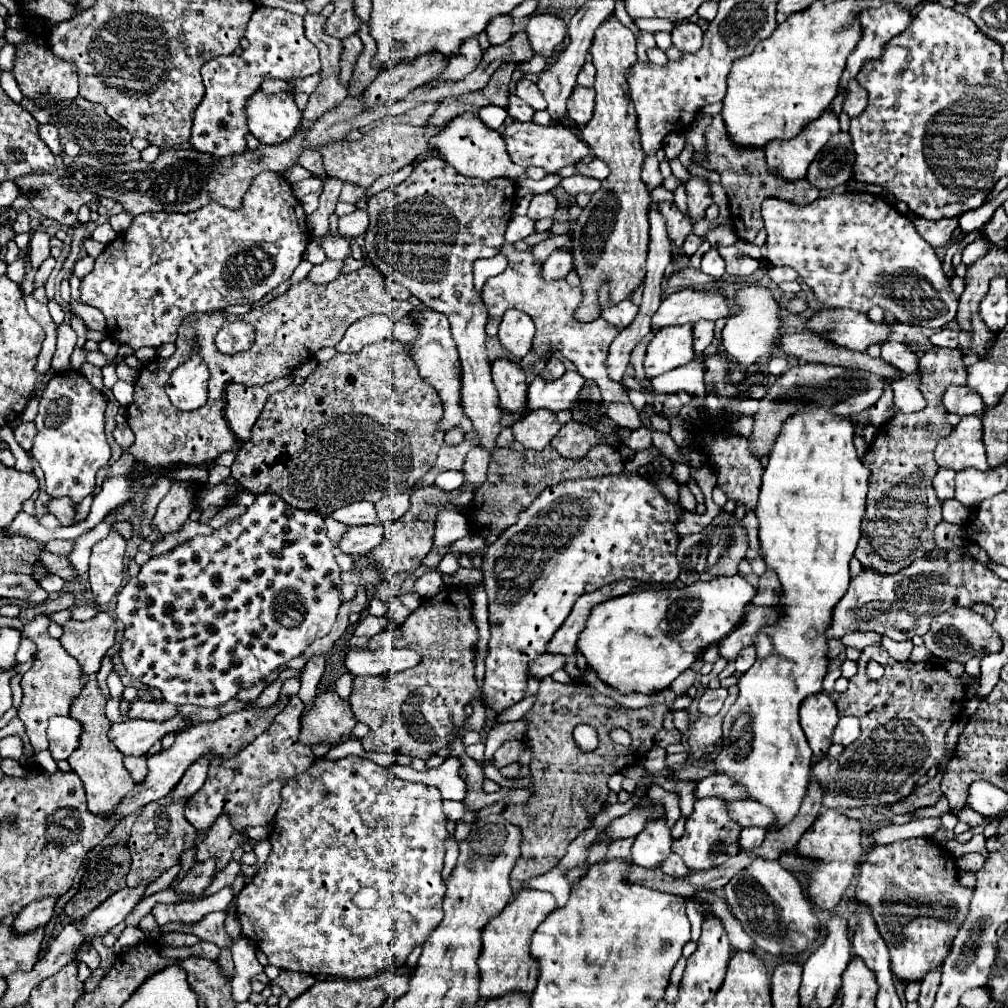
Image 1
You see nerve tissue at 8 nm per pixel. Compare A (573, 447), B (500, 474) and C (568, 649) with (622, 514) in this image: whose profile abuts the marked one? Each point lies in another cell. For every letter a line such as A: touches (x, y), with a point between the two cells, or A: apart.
A: apart
B: touches (554, 484)
C: touches (584, 594)

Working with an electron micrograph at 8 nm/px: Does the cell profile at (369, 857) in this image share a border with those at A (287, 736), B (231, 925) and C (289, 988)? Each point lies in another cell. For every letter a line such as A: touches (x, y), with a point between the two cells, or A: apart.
A: touches (284, 784)
B: touches (238, 920)
C: touches (298, 971)

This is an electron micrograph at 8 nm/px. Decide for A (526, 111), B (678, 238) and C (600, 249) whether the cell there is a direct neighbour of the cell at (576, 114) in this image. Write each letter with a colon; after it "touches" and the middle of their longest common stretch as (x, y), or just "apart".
A: apart
B: apart
C: touches (593, 109)

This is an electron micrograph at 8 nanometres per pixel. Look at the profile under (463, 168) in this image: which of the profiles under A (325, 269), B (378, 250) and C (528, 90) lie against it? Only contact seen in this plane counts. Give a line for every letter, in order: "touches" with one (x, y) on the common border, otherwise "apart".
A: apart
B: touches (477, 180)
C: apart

